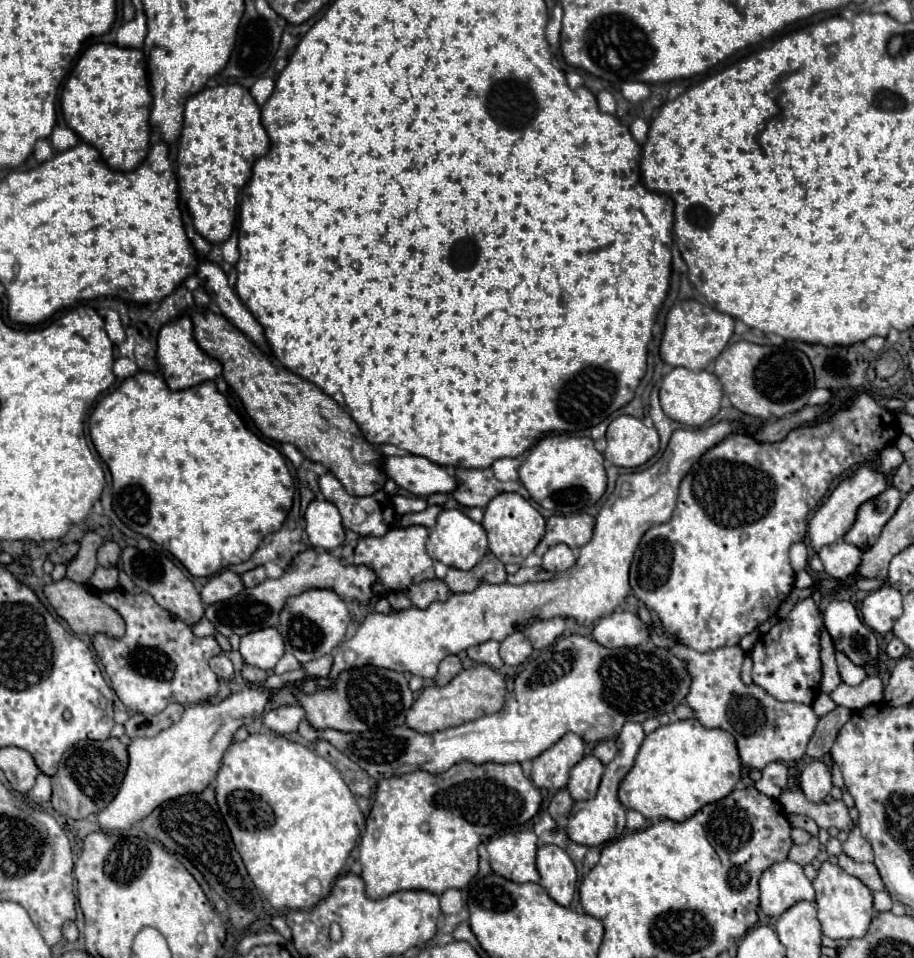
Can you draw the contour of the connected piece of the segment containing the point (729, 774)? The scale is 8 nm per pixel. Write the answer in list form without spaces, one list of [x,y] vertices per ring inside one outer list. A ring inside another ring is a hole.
[[[698,719],[674,721],[674,723],[668,723],[664,727],[658,727],[650,735],[646,735],[646,739],[638,751],[634,767],[620,783],[618,797],[626,809],[636,809],[646,819],[662,817],[662,819],[670,819],[670,821],[686,821],[700,807],[728,797],[732,793],[734,785],[742,779],[742,767],[744,765],[742,765],[740,755],[738,755],[736,739],[728,731],[706,729]]]

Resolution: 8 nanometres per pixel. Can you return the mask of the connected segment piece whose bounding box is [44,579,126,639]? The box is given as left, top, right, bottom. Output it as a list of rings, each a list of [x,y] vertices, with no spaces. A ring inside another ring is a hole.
[[[60,579],[54,581],[50,585],[44,587],[44,595],[48,597],[50,605],[56,609],[56,613],[68,621],[70,629],[78,635],[96,635],[96,633],[104,633],[108,637],[122,637],[126,633],[126,623],[122,619],[122,615],[118,611],[114,611],[110,605],[106,605],[98,595],[94,595],[86,585],[82,583],[74,583],[70,579]]]

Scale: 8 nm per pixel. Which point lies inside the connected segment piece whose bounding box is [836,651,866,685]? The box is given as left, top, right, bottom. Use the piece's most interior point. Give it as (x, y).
(850, 674)

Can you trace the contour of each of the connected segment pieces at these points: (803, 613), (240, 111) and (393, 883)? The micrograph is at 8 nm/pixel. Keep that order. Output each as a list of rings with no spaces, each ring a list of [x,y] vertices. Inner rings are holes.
[[[808,597],[800,601],[786,619],[778,621],[746,655],[752,659],[752,679],[758,687],[768,691],[778,701],[794,701],[802,705],[812,705],[820,693],[822,661],[820,661],[820,633],[822,615],[814,601]]]
[[[238,83],[202,89],[186,101],[178,139],[178,179],[196,231],[214,245],[224,243],[236,221],[238,197],[252,177],[256,159],[270,151],[270,139],[260,119],[260,107]]]
[[[462,761],[438,775],[414,771],[382,779],[370,817],[366,819],[366,835],[362,837],[358,857],[366,895],[370,899],[382,899],[404,889],[424,889],[434,895],[442,895],[446,889],[464,889],[478,873],[478,845],[486,841],[486,829],[516,831],[516,825],[528,823],[538,813],[540,805],[542,795],[530,777],[524,775],[520,763],[476,765]]]

